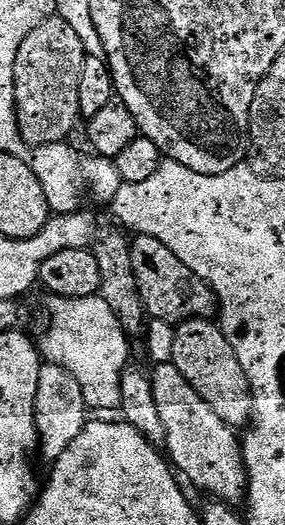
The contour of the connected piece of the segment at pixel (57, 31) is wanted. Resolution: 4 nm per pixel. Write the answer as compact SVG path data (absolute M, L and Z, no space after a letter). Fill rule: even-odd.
M55 17L44 21L28 37L24 37L24 45L20 45L20 53L16 53L16 109L18 124L24 141L31 149L36 147L53 147L67 142L66 139L80 123L80 69L84 69L87 53L80 37L67 21Z

